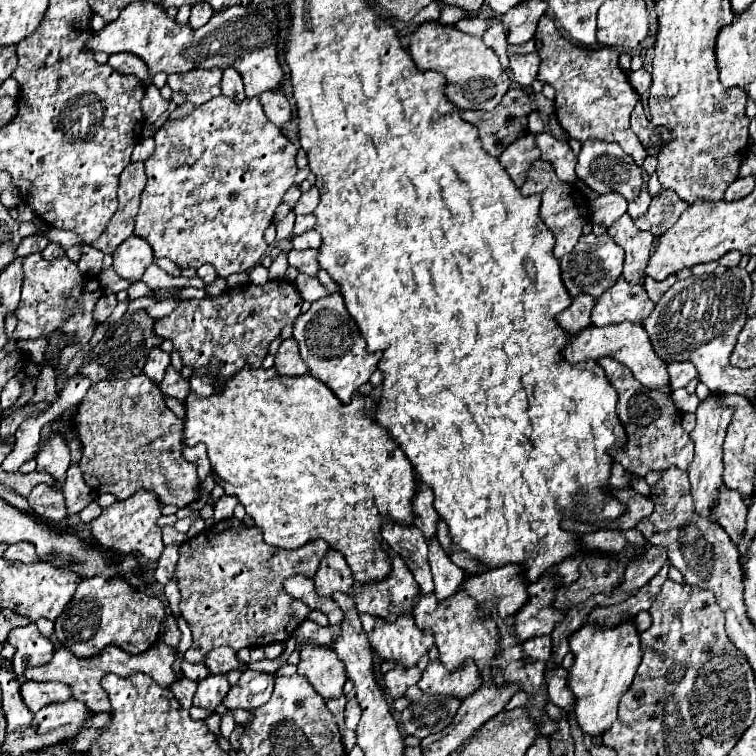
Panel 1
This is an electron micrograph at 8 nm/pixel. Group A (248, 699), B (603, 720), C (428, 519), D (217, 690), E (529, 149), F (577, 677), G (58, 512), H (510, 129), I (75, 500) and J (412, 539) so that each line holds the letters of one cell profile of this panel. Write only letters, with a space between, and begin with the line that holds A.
A
B F
C
D
E
G
H
I
J

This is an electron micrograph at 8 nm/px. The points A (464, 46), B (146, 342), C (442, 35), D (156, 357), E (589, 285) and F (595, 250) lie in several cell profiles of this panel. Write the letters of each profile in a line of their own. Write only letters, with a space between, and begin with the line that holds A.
A C
B
D
E F

